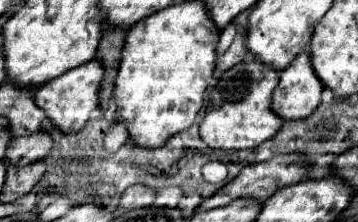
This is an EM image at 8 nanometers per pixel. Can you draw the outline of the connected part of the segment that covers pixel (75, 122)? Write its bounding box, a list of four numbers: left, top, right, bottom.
[33,61,105,133]

